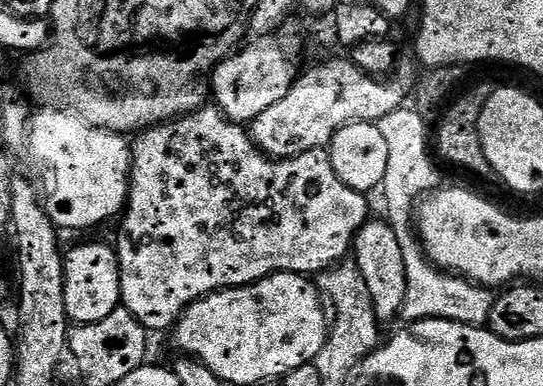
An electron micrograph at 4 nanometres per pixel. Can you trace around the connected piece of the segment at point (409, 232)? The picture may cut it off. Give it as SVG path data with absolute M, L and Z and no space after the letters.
M415 221L392 229L397 241L400 242L406 269L406 299L401 312L404 320L406 318L410 322L419 322L423 319L453 320L455 323L469 324L473 327L484 326L490 320L495 300L490 288L436 267L422 247Z

